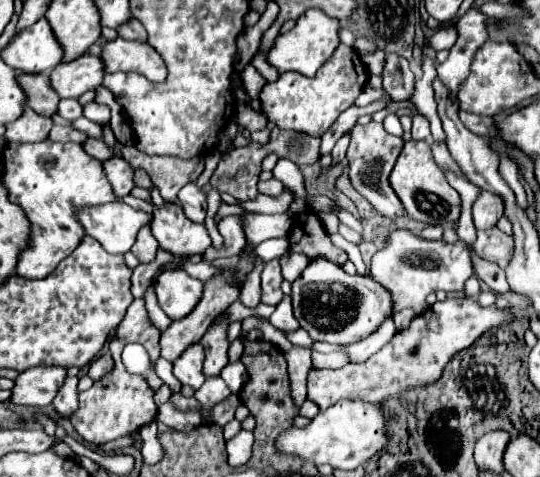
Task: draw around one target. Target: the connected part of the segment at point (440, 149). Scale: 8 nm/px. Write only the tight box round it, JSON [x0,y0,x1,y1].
[431,143,468,180]

